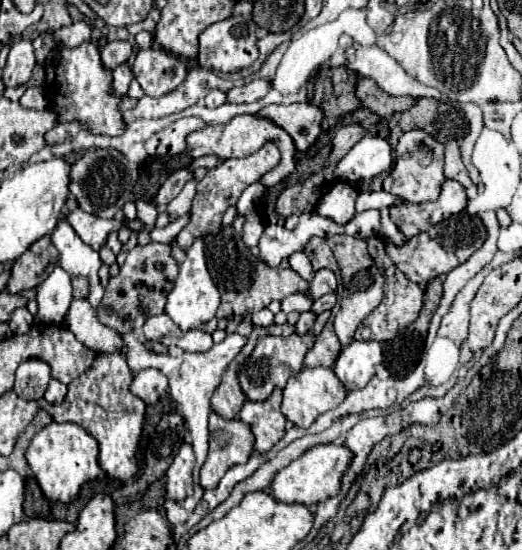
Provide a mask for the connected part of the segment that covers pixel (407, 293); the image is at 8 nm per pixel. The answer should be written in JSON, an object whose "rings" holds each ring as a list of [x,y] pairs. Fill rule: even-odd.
{"rings":[[[379,236],[367,238],[367,246],[369,246],[369,254],[371,254],[373,262],[383,266],[383,272],[385,272],[385,298],[359,324],[359,328],[355,332],[355,340],[379,340],[379,342],[385,342],[385,340],[393,340],[395,338],[395,334],[397,334],[397,318],[399,318],[399,328],[407,328],[419,316],[419,310],[423,306],[423,290],[415,282],[409,282],[405,278],[405,274],[401,274],[393,266],[393,262],[389,262],[389,256],[385,254],[385,240],[383,238],[379,238]]]}

